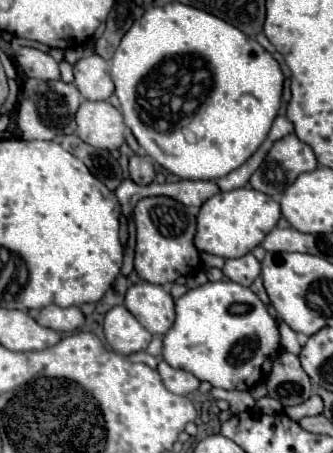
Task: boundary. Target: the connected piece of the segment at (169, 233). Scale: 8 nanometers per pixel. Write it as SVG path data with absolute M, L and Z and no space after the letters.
M144 197L134 207L136 221L136 273L156 285L174 283L180 275L200 271L200 253L194 247L198 207L186 207L170 197Z

